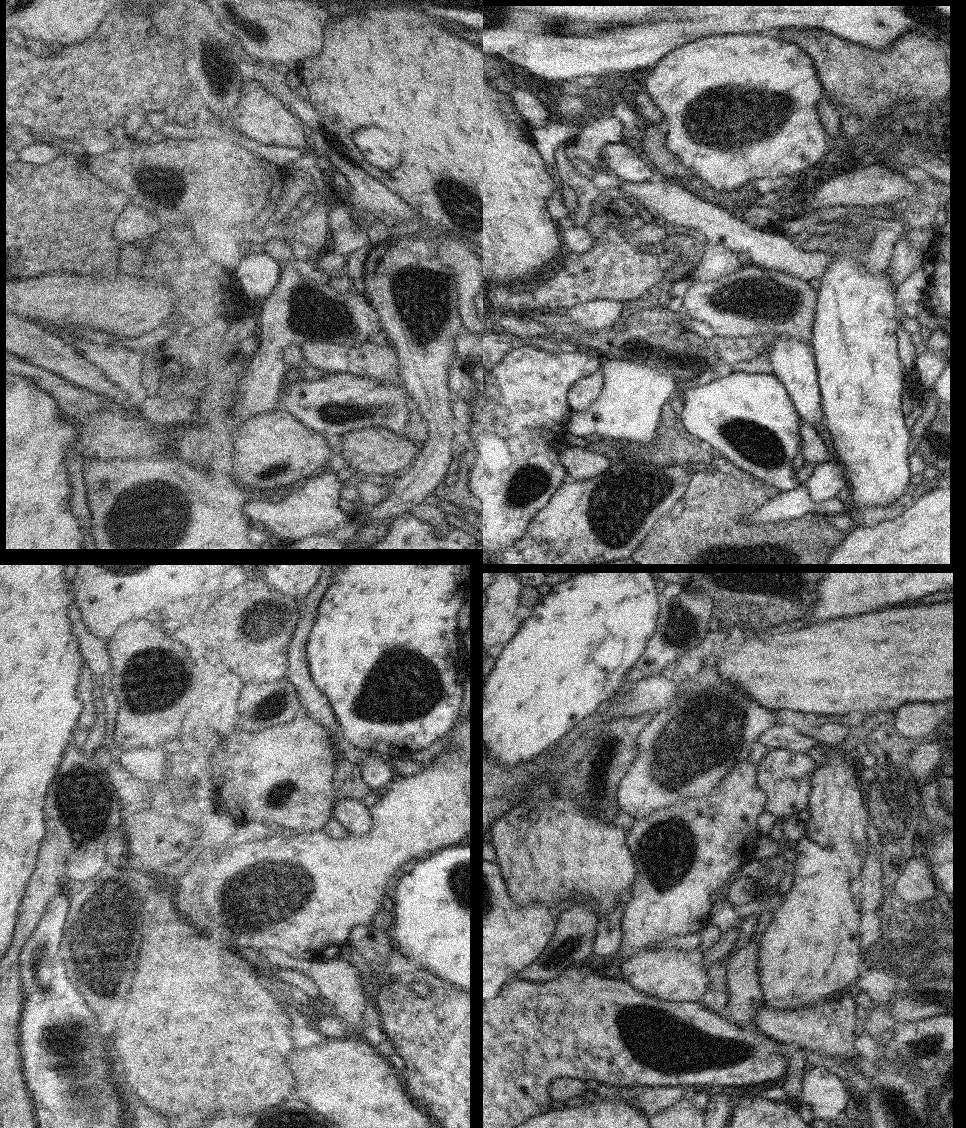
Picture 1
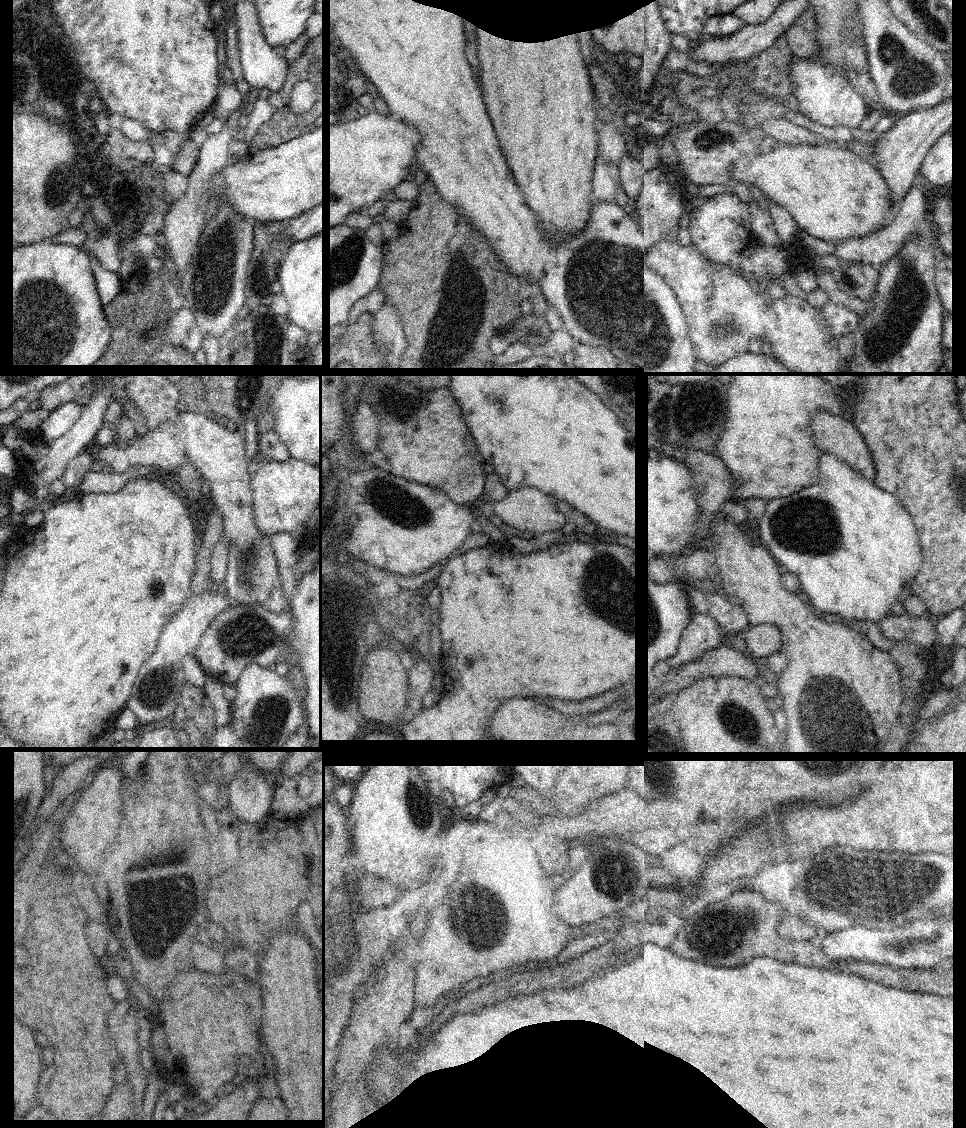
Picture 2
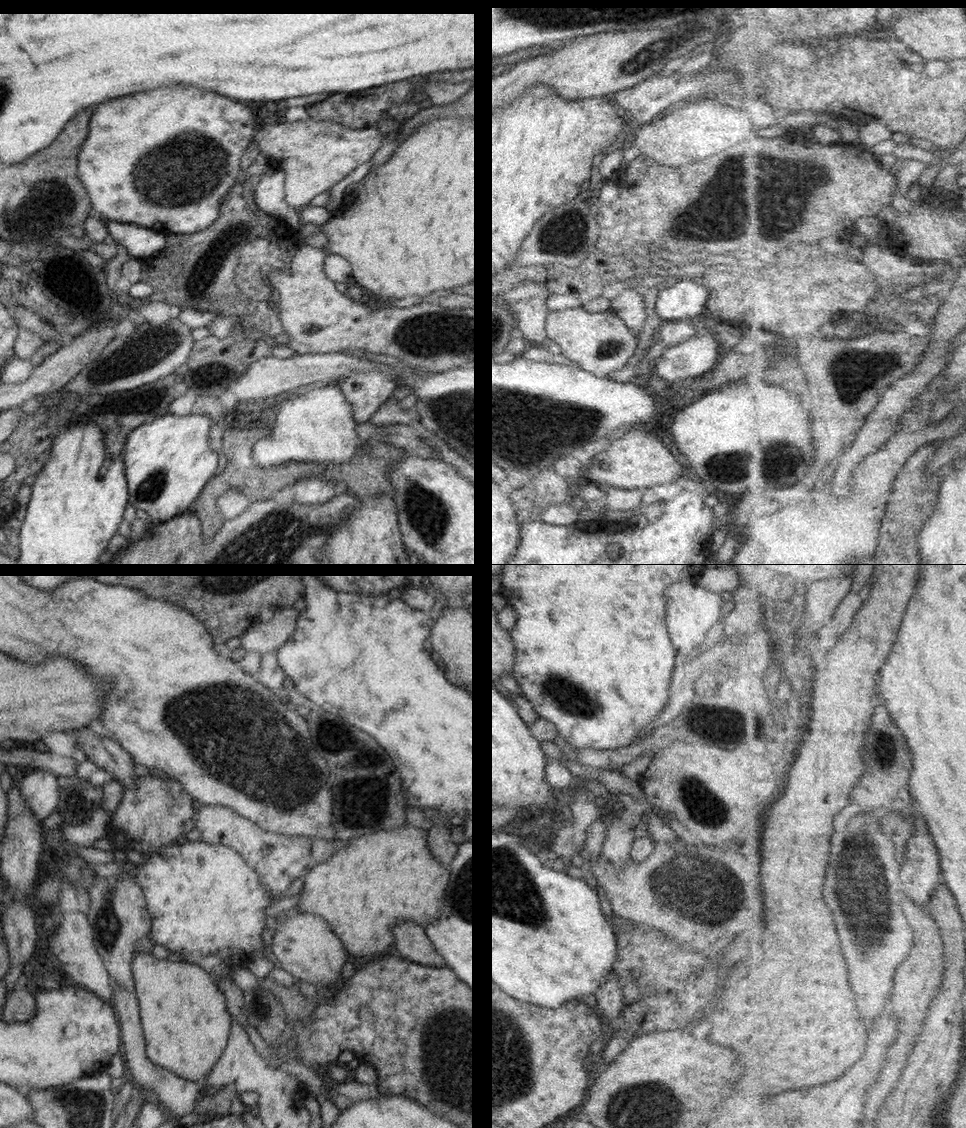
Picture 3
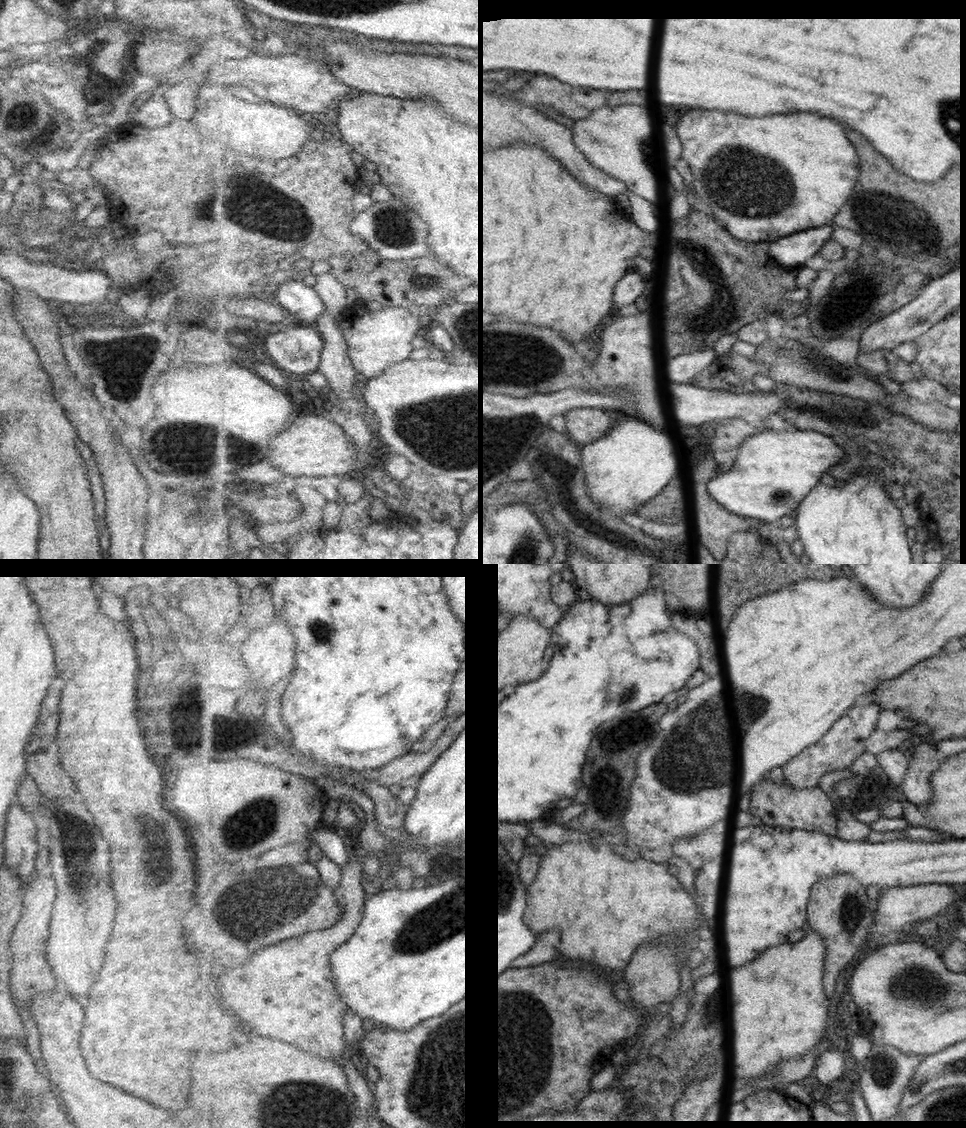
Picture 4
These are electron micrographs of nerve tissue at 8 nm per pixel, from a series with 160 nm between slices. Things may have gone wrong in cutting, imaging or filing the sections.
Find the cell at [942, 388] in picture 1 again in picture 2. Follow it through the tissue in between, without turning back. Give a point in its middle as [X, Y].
[261, 66]

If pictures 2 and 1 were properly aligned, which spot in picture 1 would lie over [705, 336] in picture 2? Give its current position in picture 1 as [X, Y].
[657, 838]

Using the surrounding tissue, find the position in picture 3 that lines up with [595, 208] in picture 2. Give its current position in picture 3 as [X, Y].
[134, 725]

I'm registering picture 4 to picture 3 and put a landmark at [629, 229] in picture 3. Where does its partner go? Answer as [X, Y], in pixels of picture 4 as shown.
[335, 220]

